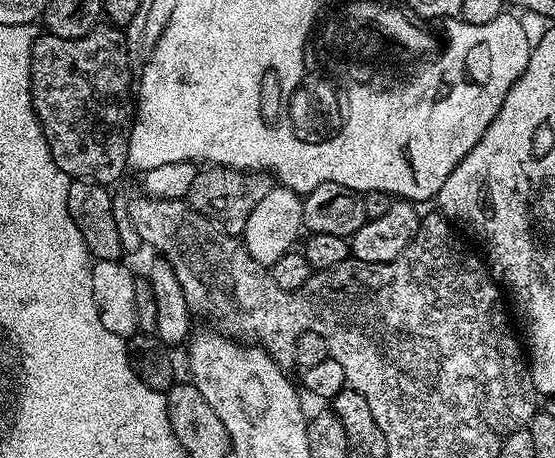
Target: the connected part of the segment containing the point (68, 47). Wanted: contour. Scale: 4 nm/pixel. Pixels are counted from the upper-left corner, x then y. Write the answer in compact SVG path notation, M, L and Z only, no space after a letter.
M96 29L90 31L85 37L76 39L66 39L43 33L36 38L35 44L31 47L31 108L35 110L35 116L39 119L39 127L43 130L47 148L57 169L64 171L71 179L91 179L95 183L104 185L112 185L111 183L117 182L123 171L128 170L127 150L133 122L133 68L127 56L127 40L122 30L110 30Z

